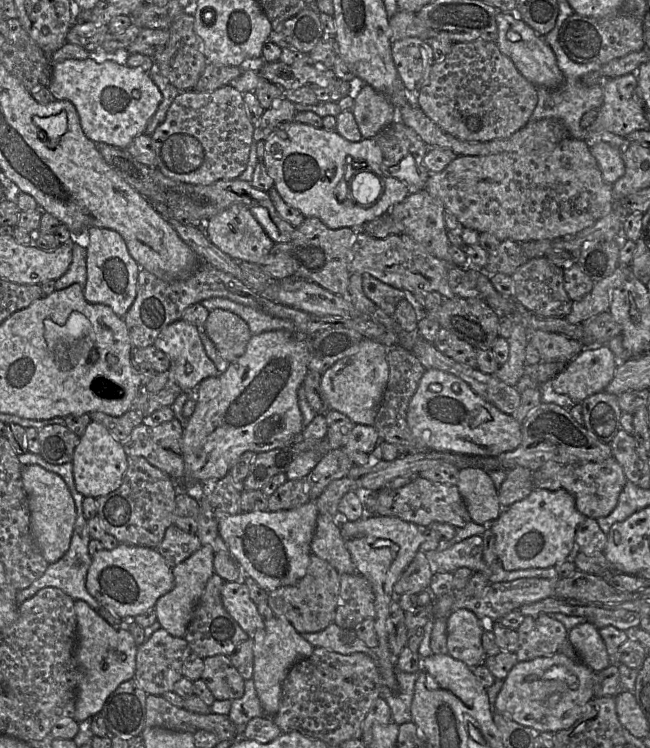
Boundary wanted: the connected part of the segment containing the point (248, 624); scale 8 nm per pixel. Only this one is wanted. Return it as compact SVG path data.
M243 581L225 582L221 598L226 611L250 637L264 627L265 619L260 615Z

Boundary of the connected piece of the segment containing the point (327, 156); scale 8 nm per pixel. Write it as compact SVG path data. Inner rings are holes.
M292 120L287 129L277 130L270 134L264 142L264 158L262 163L266 166L268 174L274 181L274 188L281 198L291 207L299 210L306 217L316 217L330 229L353 228L361 229L365 224L373 221L390 211L390 209L403 201L408 193L406 184L392 177L382 175L381 163L383 154L374 139L363 138L358 142L352 142L343 138L336 131L328 131L324 128L316 128L312 125ZM354 162L363 162L367 171L378 176L381 191L372 203L359 204L350 200L337 198L336 187L345 178L348 164L350 164L353 175L357 172L353 167Z

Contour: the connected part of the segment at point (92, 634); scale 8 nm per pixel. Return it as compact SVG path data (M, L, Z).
M75 600L77 638L74 649L78 669L79 692L74 718L78 722L100 713L107 698L117 687L134 678L138 645L125 627L114 627L104 620L85 601Z

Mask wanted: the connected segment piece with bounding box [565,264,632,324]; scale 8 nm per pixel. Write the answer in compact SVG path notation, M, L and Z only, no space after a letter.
M619 264L610 276L595 282L592 290L581 300L573 301L571 312L565 318L570 323L582 324L592 316L608 312L614 290L631 276L630 266Z

